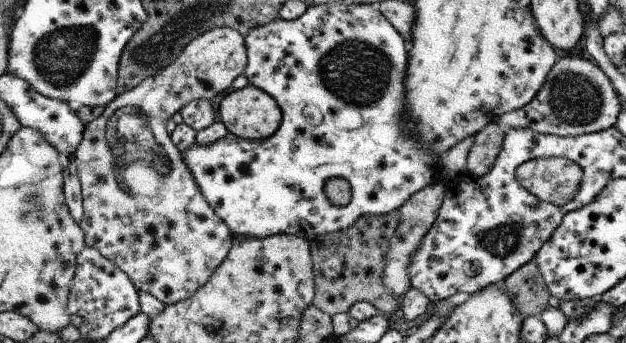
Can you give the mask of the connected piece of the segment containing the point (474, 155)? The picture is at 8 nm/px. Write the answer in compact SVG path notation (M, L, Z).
M494 121L485 125L475 136L474 145L470 148L467 157L467 171L480 177L490 171L500 149L505 133L502 127Z

